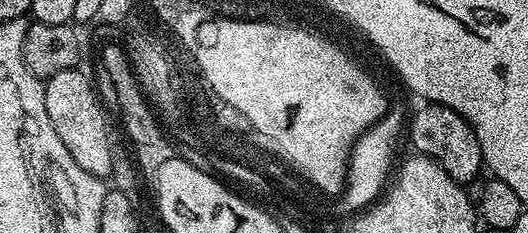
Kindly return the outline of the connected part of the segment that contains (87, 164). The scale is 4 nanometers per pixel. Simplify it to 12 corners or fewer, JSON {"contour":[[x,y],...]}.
{"contour":[[76,67],[43,87],[45,111],[81,171],[115,165],[107,117]]}

